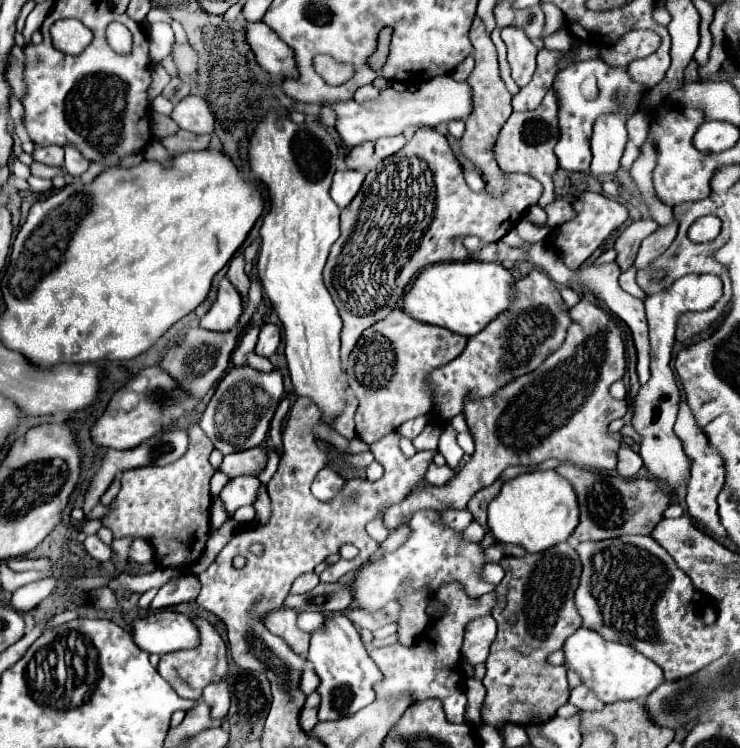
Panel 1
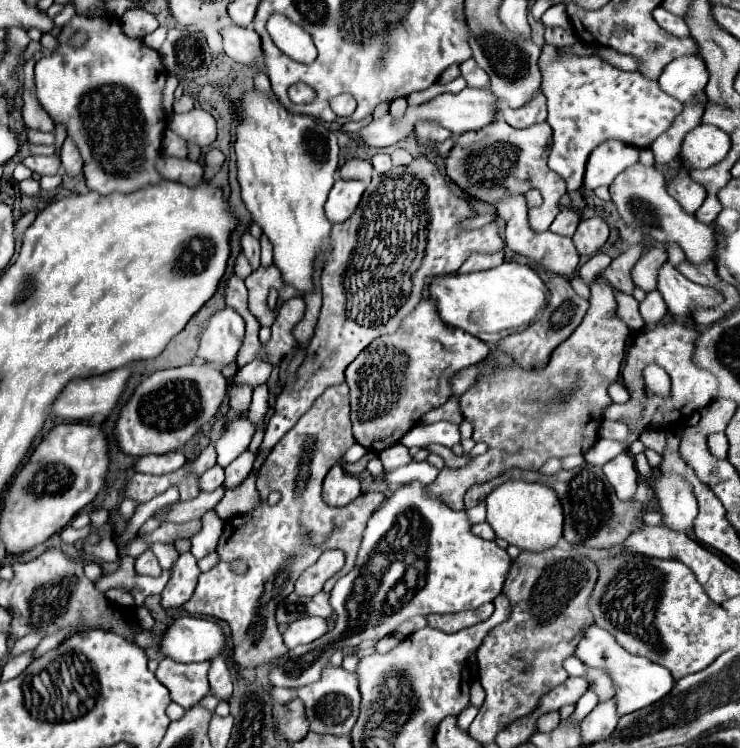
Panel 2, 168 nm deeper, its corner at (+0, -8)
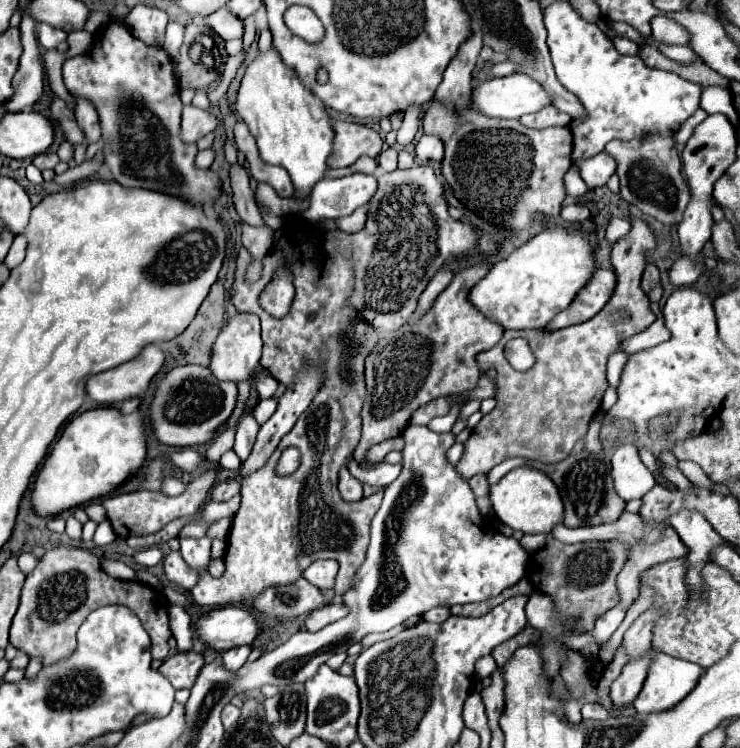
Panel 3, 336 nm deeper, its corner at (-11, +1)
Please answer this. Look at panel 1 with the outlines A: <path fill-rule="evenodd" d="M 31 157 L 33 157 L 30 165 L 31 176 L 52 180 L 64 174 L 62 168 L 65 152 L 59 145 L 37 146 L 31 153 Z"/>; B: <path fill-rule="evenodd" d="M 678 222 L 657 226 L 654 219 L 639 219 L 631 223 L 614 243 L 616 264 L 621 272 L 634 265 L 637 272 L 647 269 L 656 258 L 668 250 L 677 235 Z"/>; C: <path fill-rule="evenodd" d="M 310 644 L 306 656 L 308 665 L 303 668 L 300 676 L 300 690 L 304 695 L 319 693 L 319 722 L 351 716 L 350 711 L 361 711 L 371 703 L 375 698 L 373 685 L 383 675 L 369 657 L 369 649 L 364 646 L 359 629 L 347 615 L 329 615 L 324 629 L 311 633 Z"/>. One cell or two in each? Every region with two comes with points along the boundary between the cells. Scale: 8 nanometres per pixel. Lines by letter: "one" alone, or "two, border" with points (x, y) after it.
A: two, border (33, 161), (38, 160), (50, 166), (58, 166), (61, 169)
B: two, border (657, 226), (639, 244), (632, 261), (633, 263)
C: two, border (308, 665), (312, 667), (318, 679), (315, 691)

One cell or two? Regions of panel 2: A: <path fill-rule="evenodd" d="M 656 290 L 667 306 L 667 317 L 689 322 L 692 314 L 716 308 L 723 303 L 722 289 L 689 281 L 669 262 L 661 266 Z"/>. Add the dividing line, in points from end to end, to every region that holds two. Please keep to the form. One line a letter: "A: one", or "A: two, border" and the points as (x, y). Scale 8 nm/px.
A: one

